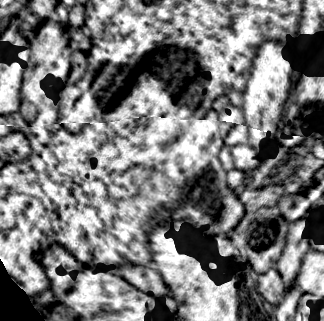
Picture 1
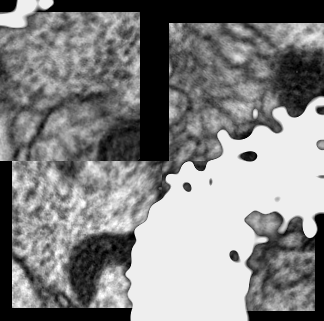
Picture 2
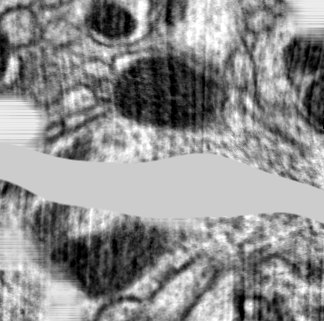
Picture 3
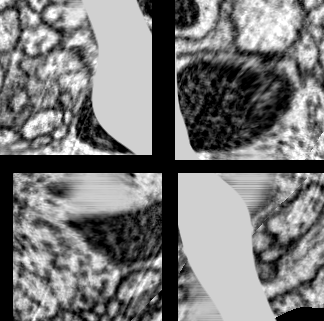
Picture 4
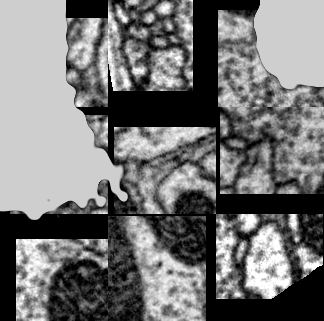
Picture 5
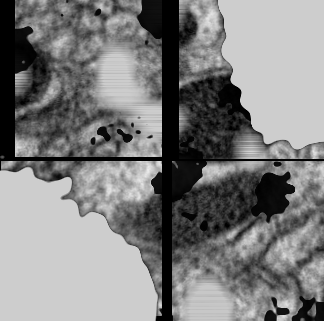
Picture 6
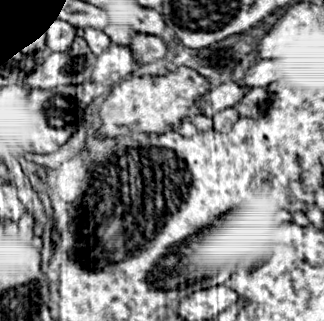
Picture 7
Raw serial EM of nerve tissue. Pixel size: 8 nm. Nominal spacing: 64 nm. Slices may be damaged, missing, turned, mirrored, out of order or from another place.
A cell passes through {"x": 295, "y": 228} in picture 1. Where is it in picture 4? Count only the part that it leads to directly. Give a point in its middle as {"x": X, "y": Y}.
{"x": 68, "y": 16}

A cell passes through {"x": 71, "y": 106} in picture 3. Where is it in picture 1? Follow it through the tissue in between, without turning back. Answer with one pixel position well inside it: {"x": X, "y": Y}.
{"x": 244, "y": 157}

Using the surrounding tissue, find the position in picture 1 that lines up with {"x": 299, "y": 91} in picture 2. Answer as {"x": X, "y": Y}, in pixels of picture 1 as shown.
{"x": 212, "y": 208}

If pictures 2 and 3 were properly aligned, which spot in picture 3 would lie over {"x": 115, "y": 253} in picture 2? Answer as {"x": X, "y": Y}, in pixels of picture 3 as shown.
{"x": 75, "y": 260}

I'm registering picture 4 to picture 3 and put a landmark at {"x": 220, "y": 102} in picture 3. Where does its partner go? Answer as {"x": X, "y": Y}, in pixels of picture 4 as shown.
{"x": 273, "y": 104}

